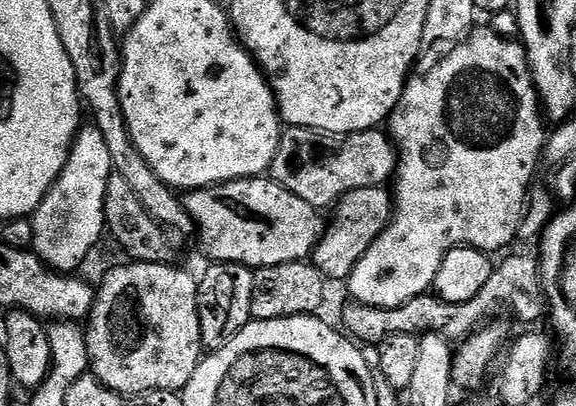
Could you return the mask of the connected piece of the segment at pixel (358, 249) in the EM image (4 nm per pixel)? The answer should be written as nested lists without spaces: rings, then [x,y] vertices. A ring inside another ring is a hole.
[[[376,186],[375,188],[359,188],[347,196],[343,196],[332,211],[333,219],[328,219],[321,239],[314,248],[311,261],[319,273],[327,280],[341,278],[347,280],[359,264],[363,252],[375,244],[375,240],[389,226],[389,219],[393,217],[393,199],[388,189]]]

